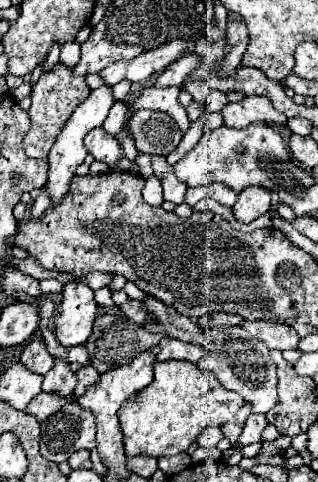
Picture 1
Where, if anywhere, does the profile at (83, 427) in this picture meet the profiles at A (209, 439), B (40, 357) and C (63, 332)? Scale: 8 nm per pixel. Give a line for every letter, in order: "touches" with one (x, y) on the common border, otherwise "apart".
A: apart
B: apart
C: apart

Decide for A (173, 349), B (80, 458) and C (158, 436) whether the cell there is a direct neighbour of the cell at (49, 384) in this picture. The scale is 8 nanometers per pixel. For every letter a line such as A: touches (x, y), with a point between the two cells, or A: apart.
A: apart
B: apart
C: apart

